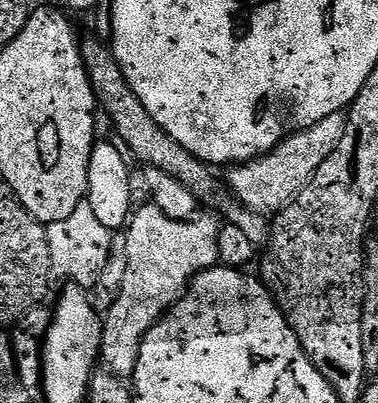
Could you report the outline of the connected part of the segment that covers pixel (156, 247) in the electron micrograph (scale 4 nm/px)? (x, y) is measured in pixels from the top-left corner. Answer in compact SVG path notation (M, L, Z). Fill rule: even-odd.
M147 202L144 208L134 209L125 229L127 245L123 252L127 255L127 265L123 268L123 281L107 312L107 320L102 321L101 364L111 375L134 377L137 358L141 354L141 342L151 328L182 298L197 273L219 264L217 234L220 227L220 217L215 214L174 220L166 216L154 202Z

